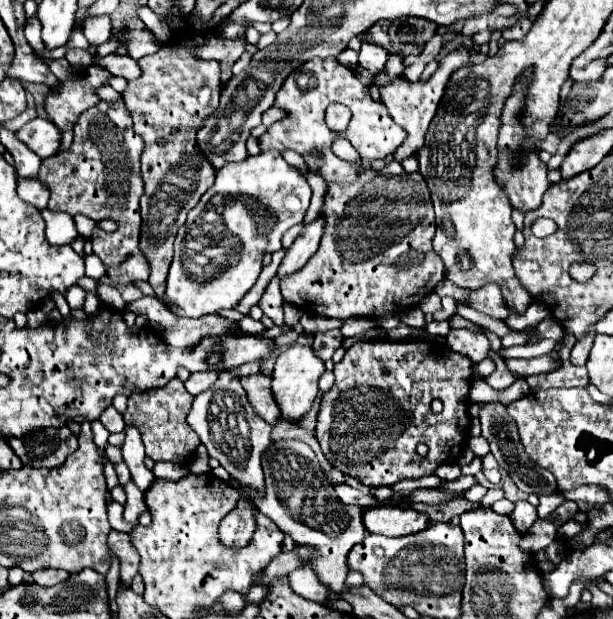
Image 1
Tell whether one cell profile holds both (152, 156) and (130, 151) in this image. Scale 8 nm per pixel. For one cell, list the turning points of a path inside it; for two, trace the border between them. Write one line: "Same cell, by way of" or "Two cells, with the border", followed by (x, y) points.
Two cells, with the border (130, 112), (133, 118), (134, 130), (138, 132), (140, 138), (143, 138), (144, 141), (144, 149), (140, 158), (141, 173), (144, 181), (143, 195)

